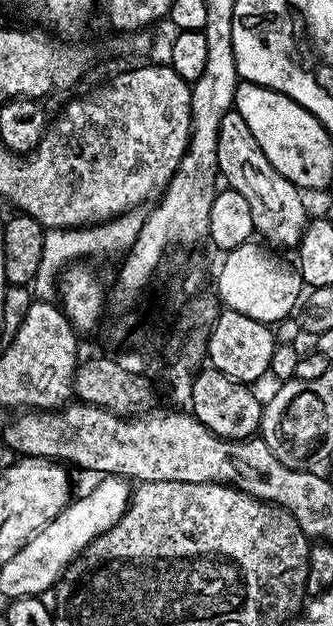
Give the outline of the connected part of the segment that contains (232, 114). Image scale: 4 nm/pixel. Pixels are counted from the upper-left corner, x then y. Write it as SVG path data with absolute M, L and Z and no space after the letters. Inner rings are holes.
M236 109L229 111L219 121L219 141L217 142L217 170L220 178L225 179L235 193L247 197L247 205L251 205L251 221L253 230L266 244L274 248L296 248L300 244L307 226L305 219L305 203L301 200L302 192L287 177L283 177L263 157L263 149L259 149L259 141L251 137L251 129L247 129L247 121Z

